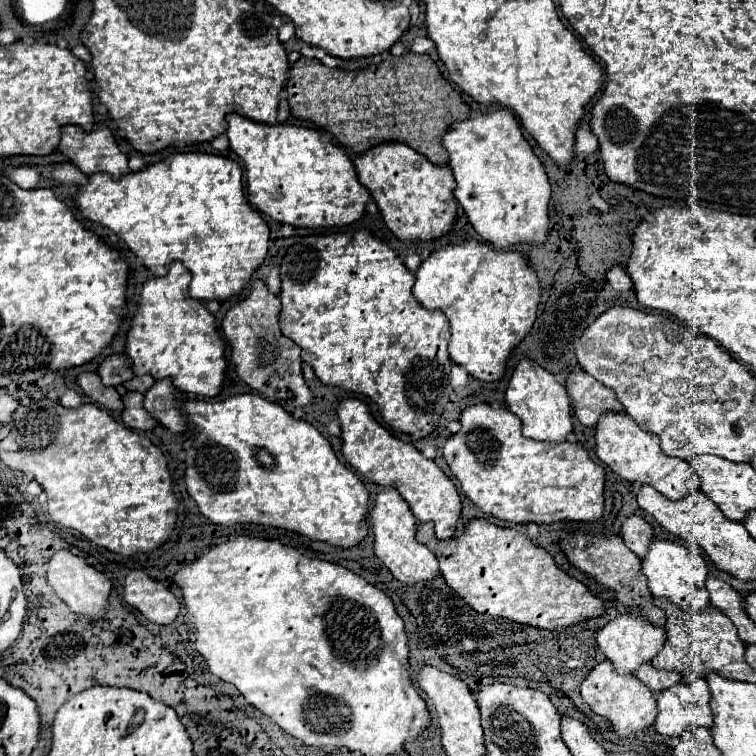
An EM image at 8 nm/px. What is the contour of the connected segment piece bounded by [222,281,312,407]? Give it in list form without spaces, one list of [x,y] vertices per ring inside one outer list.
[[[256,281],[250,295],[226,313],[222,333],[232,347],[236,373],[248,387],[270,401],[284,401],[294,407],[312,405],[312,393],[302,377],[300,347],[280,333],[280,299],[272,295],[262,281]]]

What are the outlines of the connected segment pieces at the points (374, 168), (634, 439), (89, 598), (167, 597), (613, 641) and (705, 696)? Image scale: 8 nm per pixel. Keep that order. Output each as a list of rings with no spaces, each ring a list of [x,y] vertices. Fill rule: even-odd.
[[[384,143],[382,147],[372,147],[366,155],[360,155],[354,159],[356,171],[358,171],[358,181],[372,191],[372,197],[382,213],[382,219],[386,227],[400,239],[400,241],[428,241],[428,239],[438,239],[454,229],[456,223],[456,199],[454,199],[454,189],[456,181],[452,177],[452,171],[448,167],[438,167],[432,165],[426,157],[420,153],[414,153],[408,145],[404,143]]]
[[[604,415],[596,427],[596,455],[608,465],[620,479],[638,485],[652,485],[664,497],[678,501],[690,491],[700,487],[700,479],[694,475],[692,467],[676,457],[668,457],[660,451],[660,439],[652,433],[640,429],[634,419],[624,415]]]
[[[68,549],[58,551],[48,563],[48,583],[54,587],[56,595],[78,615],[86,619],[100,619],[108,611],[108,597],[112,583],[100,571],[90,567],[82,557],[72,555]]]
[[[132,571],[126,577],[124,599],[158,625],[170,625],[180,613],[180,601],[170,587],[150,579],[144,571]]]
[[[622,613],[622,615],[618,615],[618,619],[608,623],[602,631],[598,631],[596,641],[598,641],[600,651],[606,655],[606,659],[614,665],[614,669],[620,675],[636,675],[638,667],[644,663],[650,663],[654,659],[654,655],[664,647],[666,631],[660,627],[654,627],[646,619],[634,617],[630,613]]]
[[[678,683],[656,695],[658,715],[656,731],[664,737],[680,737],[688,725],[700,725],[710,729],[714,725],[710,711],[710,689],[704,683],[700,689],[700,699],[690,685]]]

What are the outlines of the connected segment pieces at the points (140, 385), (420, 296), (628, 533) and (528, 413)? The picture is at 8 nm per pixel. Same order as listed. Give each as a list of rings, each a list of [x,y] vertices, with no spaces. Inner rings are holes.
[[[144,375],[144,377],[134,377],[132,381],[124,383],[124,387],[128,391],[140,391],[140,393],[146,393],[150,387],[154,385],[154,379],[150,375]]]
[[[468,239],[462,245],[448,245],[434,251],[416,271],[414,297],[426,309],[442,311],[452,327],[450,339],[450,359],[456,365],[462,365],[468,375],[478,381],[500,381],[506,371],[508,357],[512,349],[530,333],[536,321],[536,309],[540,303],[540,283],[536,273],[528,267],[526,259],[516,251],[498,251],[490,245]]]
[[[632,515],[622,525],[622,539],[630,551],[634,551],[640,559],[646,557],[650,541],[654,539],[652,527],[638,515]]]
[[[522,361],[514,369],[510,377],[510,385],[506,389],[508,409],[522,419],[524,437],[544,441],[550,445],[562,443],[572,433],[572,415],[570,415],[570,399],[566,387],[556,383],[554,375],[536,365],[534,361]]]

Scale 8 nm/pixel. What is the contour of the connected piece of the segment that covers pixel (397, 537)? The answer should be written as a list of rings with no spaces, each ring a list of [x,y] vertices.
[[[392,487],[384,489],[378,493],[376,497],[376,505],[370,511],[368,517],[372,531],[374,531],[374,553],[376,557],[390,569],[390,573],[406,585],[416,585],[416,583],[426,583],[432,581],[440,575],[440,567],[438,567],[438,559],[436,555],[420,545],[416,541],[416,529],[418,529],[418,521],[414,517],[414,513],[410,511],[408,503],[400,497],[400,493]]]

